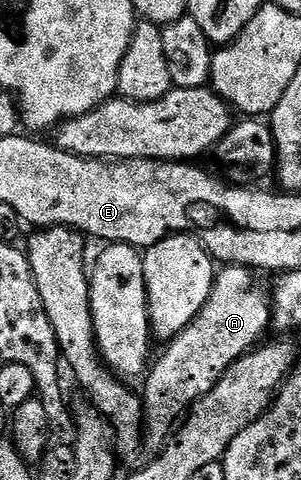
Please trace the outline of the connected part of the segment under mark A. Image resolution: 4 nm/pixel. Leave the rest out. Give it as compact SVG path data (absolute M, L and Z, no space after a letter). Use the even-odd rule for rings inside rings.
M223 266L214 276L214 288L200 313L185 327L185 329L165 344L166 352L153 364L150 377L146 381L146 391L144 390L144 406L146 409L146 431L148 434L144 439L145 450L150 453L158 453L165 448L172 432L180 417L185 416L190 408L198 400L211 391L224 377L224 373L232 364L246 354L259 342L258 338L272 327L272 299L269 294L266 295L258 288L255 272L249 267Z

